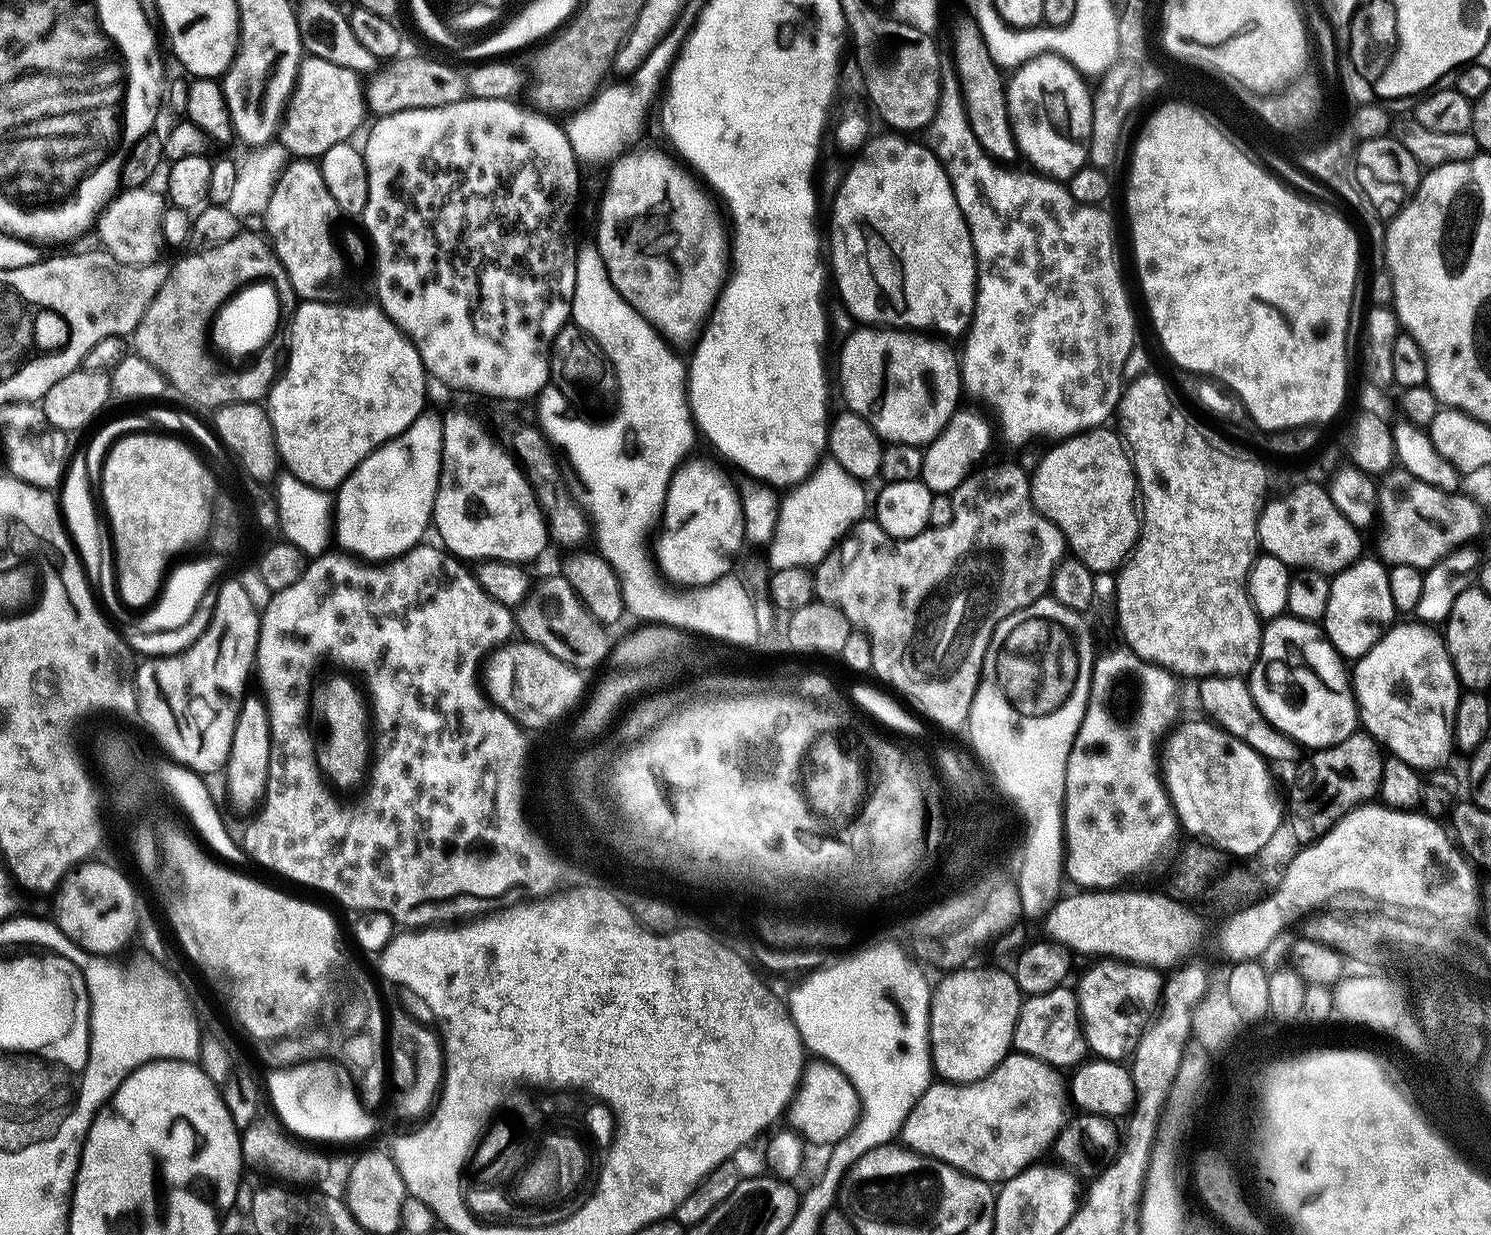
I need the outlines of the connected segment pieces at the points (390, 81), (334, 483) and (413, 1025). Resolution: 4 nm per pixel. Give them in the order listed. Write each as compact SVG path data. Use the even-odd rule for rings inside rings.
M416 56L413 60L401 59L396 70L377 71L366 84L366 104L376 111L377 117L389 116L402 110L419 108L441 108L457 104L470 92L470 80L456 68L443 64L440 60L423 60ZM373 79L373 80L372 80ZM372 80L372 81L371 81Z
M327 299L305 300L295 305L292 316L292 329L288 332L288 365L283 365L282 371L273 380L266 395L268 417L274 430L276 451L281 465L284 464L291 475L297 476L315 488L335 490L342 481L374 450L378 450L386 442L390 442L402 430L406 430L416 418L426 411L424 395L428 392L429 377L424 371L424 360L411 340L401 332L400 327L386 315L375 303L372 304L328 304Z
M396 1008L388 1014L388 1066L395 1086L394 1112L404 1120L421 1119L435 1105L443 1085L444 1054L439 1033L428 1028L406 1011Z

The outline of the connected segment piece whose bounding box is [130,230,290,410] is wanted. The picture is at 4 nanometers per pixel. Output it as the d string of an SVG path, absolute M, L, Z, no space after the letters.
M242 230L219 247L192 252L171 267L162 290L154 298L132 333L131 343L136 343L134 352L155 366L167 381L184 396L189 396L198 406L215 410L223 406L220 400L208 400L200 388L212 388L206 384L206 376L200 368L202 360L213 355L208 351L204 358L194 352L194 332L210 332L210 325L217 312L237 291L253 281L270 281L274 290L288 288L290 278L280 264L276 252L261 234Z

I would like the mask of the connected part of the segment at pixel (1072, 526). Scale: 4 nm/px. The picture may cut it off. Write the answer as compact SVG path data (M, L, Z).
M1111 427L1090 428L1074 436L1061 439L1040 460L1036 472L1031 473L1032 493L1036 505L1062 530L1075 559L1081 560L1094 574L1115 573L1127 561L1140 539L1142 512L1138 507L1136 469L1121 433Z

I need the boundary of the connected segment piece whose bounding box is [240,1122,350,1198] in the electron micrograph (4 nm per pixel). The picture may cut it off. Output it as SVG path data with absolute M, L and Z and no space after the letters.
M257 1122L243 1129L240 1149L244 1155L245 1165L249 1169L253 1168L256 1172L265 1172L266 1175L276 1179L273 1181L283 1182L288 1186L307 1186L322 1196L347 1197L347 1174L350 1167L347 1159L344 1161L338 1160L334 1156L323 1156L322 1153L315 1152L315 1147L305 1146L288 1132L279 1127L276 1128L271 1128L270 1125L263 1124L263 1122Z

